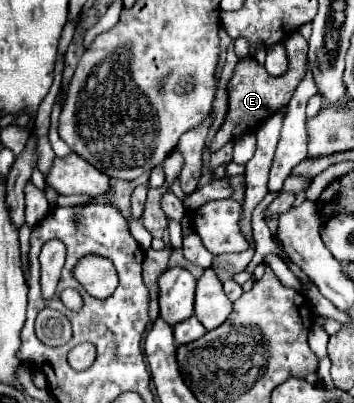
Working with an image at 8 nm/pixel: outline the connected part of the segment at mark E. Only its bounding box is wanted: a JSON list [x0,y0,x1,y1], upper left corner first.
[211,33,307,151]

